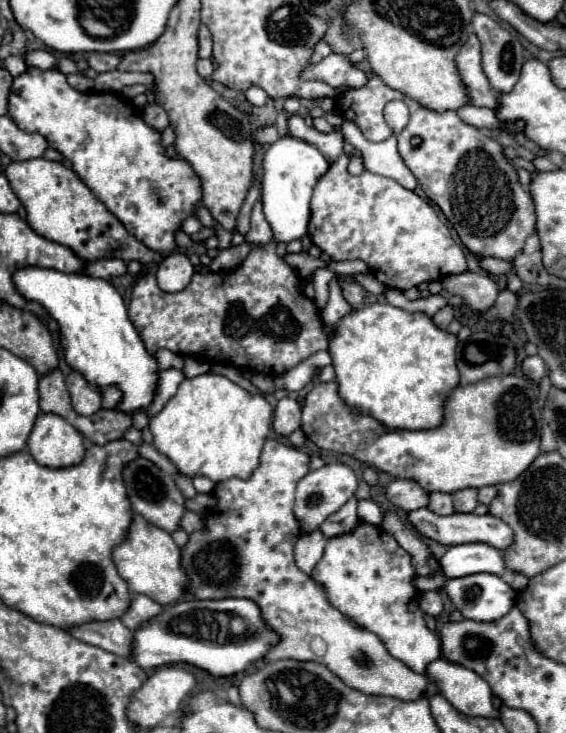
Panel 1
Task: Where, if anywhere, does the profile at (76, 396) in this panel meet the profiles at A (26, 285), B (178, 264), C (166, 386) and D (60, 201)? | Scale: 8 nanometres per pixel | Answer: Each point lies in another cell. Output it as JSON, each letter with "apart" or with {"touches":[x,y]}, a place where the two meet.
{"A":{"touches":[85,378]},"B":"apart","C":"apart","D":"apart"}

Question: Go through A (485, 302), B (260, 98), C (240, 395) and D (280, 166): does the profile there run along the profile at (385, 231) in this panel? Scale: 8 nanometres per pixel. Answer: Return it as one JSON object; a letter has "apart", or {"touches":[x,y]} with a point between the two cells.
{"A":{"touches":[454,274]},"B":"apart","C":"apart","D":{"touches":[311,197]}}

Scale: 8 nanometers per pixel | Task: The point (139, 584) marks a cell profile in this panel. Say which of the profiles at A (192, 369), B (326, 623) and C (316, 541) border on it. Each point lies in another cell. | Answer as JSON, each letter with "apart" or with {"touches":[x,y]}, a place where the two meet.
{"A":"apart","B":{"touches":[184,572]},"C":"apart"}

